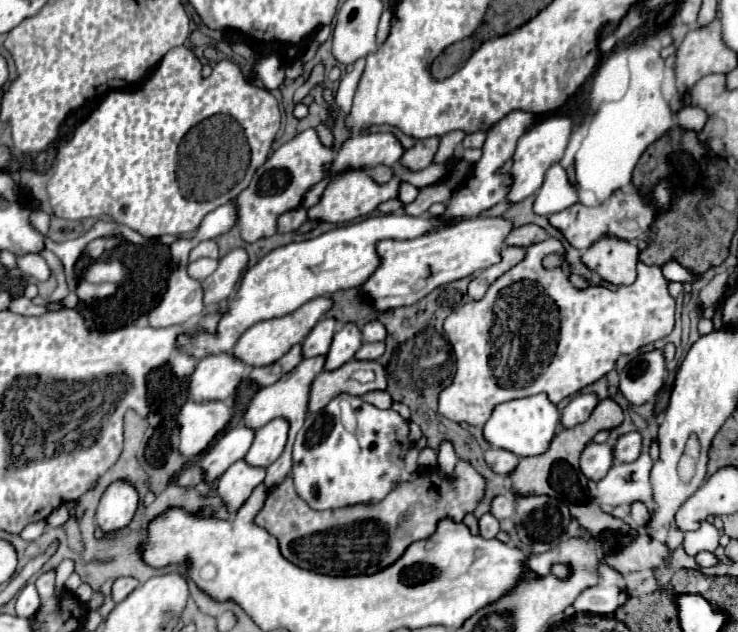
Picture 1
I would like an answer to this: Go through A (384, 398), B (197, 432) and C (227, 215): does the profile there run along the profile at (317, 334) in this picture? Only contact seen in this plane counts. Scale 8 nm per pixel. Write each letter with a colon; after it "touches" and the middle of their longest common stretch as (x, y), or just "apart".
A: apart
B: apart
C: apart

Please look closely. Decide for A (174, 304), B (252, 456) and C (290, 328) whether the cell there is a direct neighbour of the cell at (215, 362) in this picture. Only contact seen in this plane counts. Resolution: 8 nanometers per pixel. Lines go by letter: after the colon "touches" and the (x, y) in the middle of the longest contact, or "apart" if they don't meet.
A: apart
B: apart
C: touches (240, 360)

